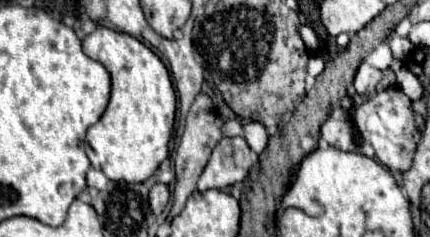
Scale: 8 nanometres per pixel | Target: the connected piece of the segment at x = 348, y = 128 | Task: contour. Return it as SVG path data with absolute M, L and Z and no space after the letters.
M342 107L334 109L330 113L330 117L324 121L320 135L332 147L350 151L352 143L354 143L354 129L352 129L352 121L348 119L348 113Z

